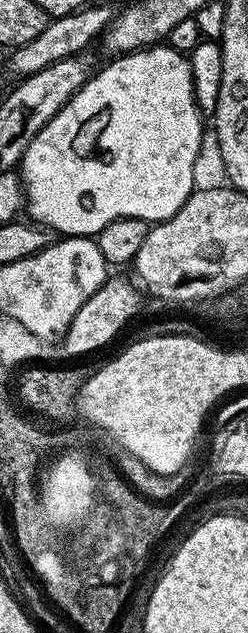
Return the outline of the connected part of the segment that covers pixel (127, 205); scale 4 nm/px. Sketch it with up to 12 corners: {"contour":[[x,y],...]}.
{"contour":[[168,44],[94,72],[20,158],[26,213],[175,215],[206,125]]}

